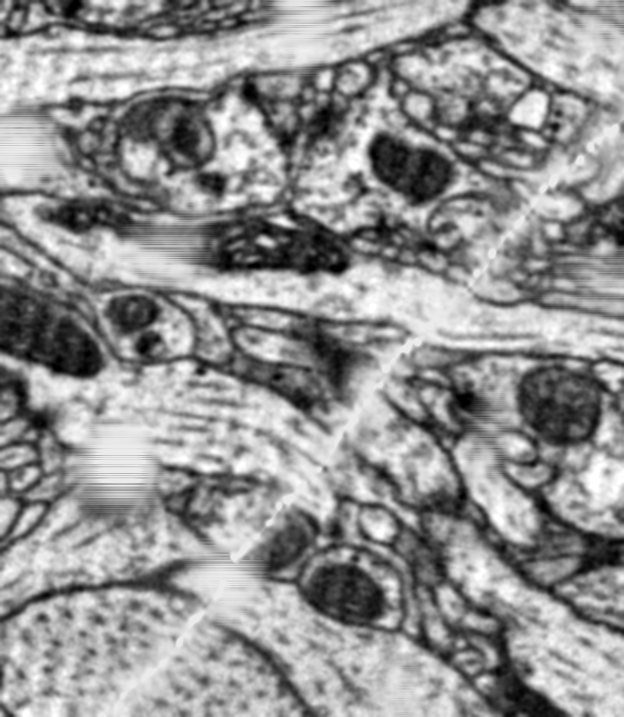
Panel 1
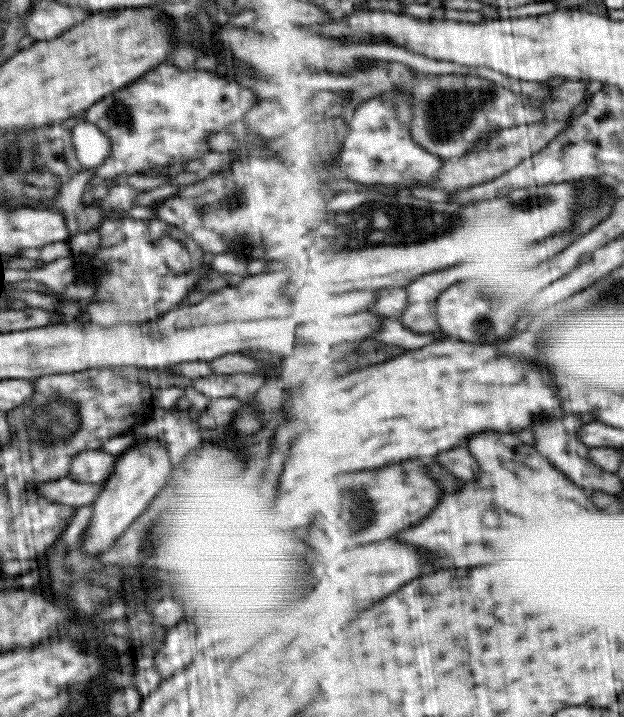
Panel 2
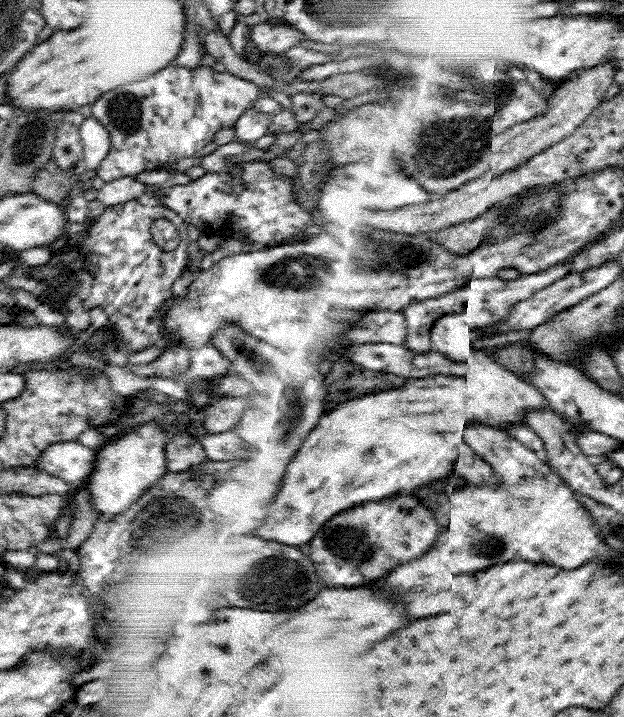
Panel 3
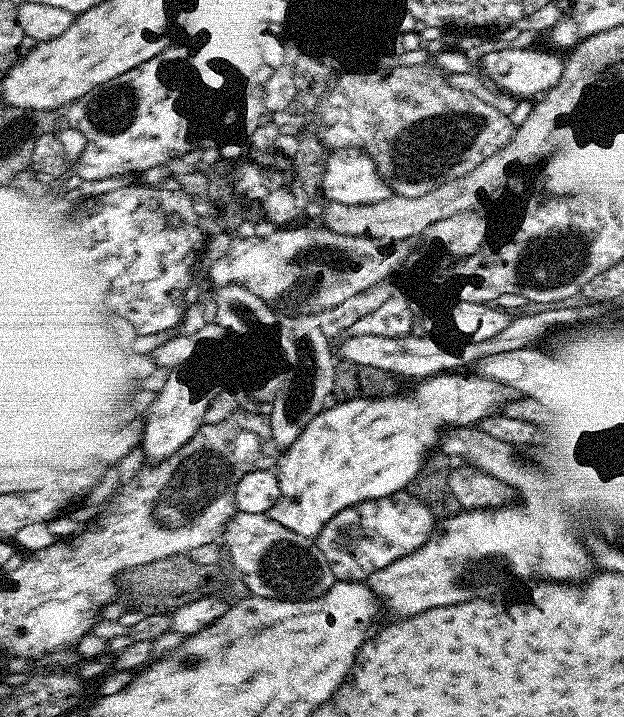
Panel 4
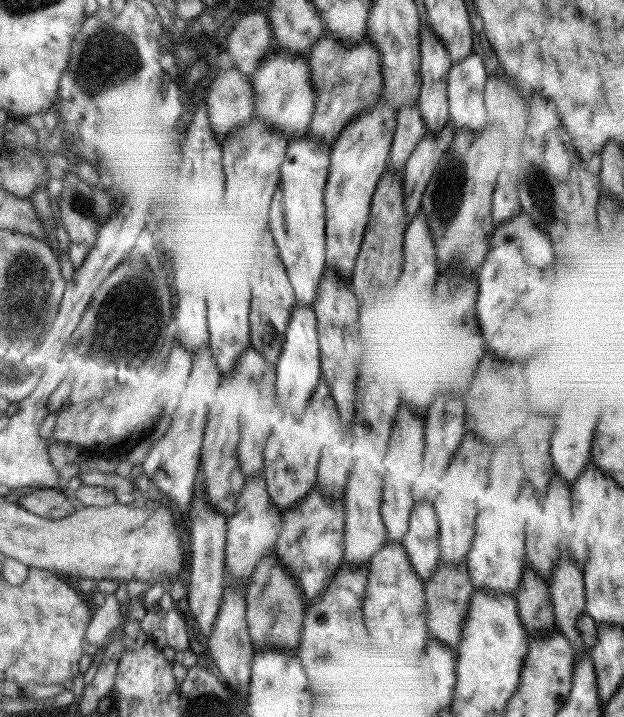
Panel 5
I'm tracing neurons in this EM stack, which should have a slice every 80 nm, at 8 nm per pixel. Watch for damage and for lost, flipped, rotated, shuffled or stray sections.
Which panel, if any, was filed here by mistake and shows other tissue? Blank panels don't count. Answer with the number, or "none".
5

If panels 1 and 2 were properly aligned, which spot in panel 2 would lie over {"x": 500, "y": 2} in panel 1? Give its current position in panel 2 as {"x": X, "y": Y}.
{"x": 127, "y": 36}

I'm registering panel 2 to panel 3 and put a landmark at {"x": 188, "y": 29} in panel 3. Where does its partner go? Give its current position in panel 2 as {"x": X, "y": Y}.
{"x": 187, "y": 28}

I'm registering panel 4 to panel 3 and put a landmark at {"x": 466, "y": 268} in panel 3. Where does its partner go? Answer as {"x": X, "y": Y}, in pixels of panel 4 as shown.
{"x": 476, "y": 261}

